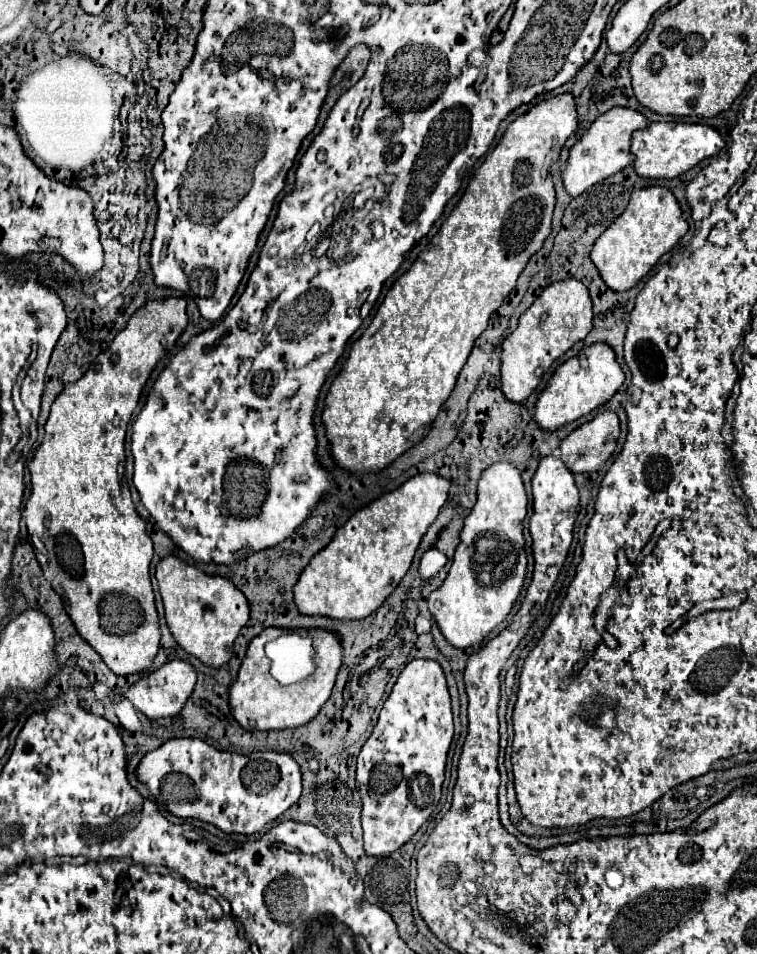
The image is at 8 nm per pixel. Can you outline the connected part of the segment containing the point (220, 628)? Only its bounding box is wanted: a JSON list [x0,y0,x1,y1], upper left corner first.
[156,556,250,666]

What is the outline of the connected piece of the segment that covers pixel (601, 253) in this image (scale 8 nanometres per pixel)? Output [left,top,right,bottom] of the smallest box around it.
[590,186,688,292]

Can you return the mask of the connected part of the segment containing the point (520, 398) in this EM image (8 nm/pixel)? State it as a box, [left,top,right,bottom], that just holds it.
[500,280,592,402]

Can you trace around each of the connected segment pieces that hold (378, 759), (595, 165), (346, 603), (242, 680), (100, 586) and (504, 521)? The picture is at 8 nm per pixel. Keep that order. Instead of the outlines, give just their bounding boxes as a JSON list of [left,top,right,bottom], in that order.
[[356,660,452,856],[560,108,648,198],[292,474,450,620],[228,628,342,732],[22,296,186,676],[428,462,528,648]]

